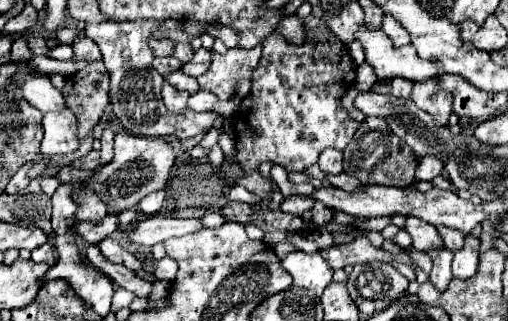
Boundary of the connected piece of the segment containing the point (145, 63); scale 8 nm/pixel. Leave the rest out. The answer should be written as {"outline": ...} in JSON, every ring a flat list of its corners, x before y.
{"outline":[[132,21,132,23,88,23,84,27,84,35,94,39,104,55,104,65,110,75,110,103,114,109,114,115,120,119,124,129,132,135,144,135,144,137,166,137,174,135,178,139,190,139,196,135,204,135,214,121,220,117,216,113,196,113,192,109,186,109,178,115,168,113,164,107,164,101,160,97,160,89,164,83,164,77,160,73,142,73,144,69,152,69,152,51,146,45,146,39,152,37,152,31,156,27,168,27,174,29,176,21]]}

